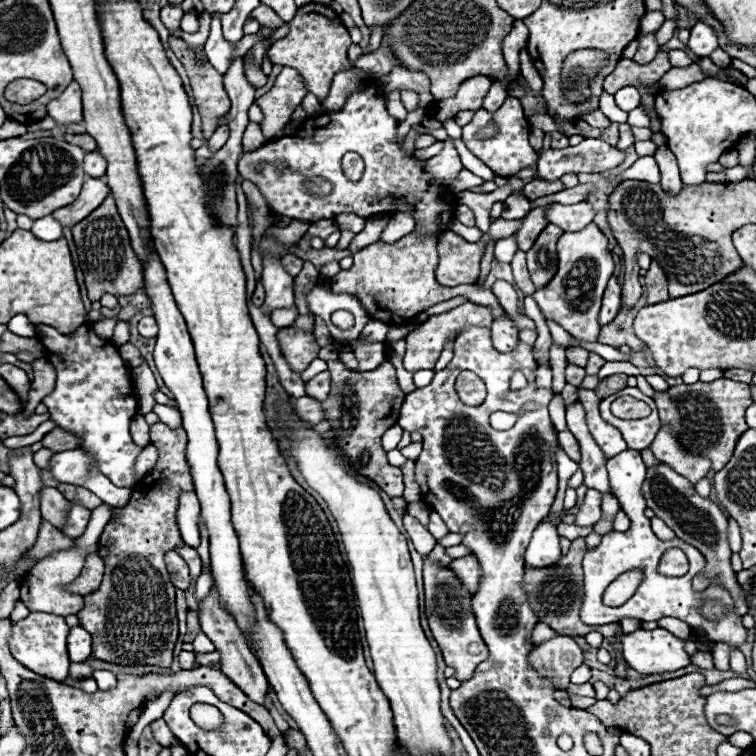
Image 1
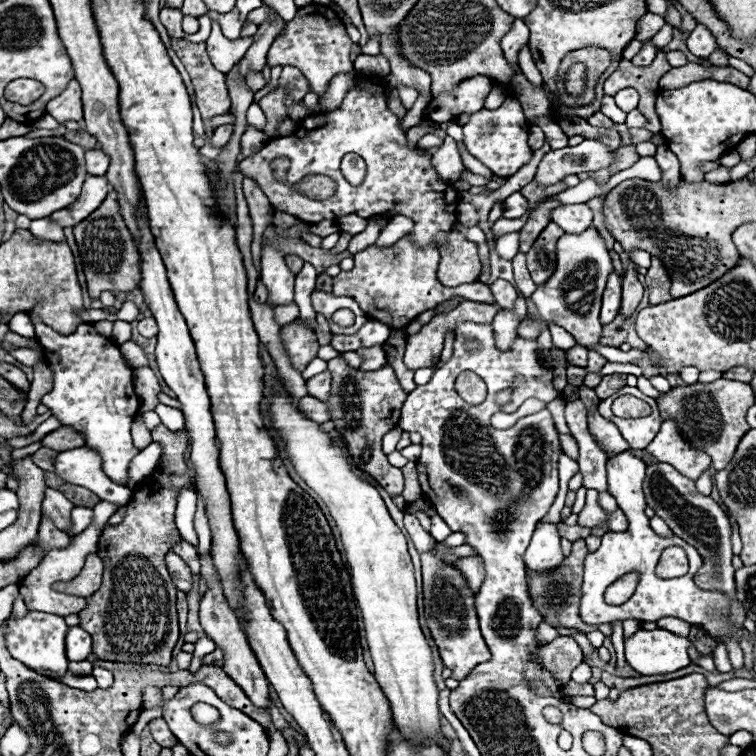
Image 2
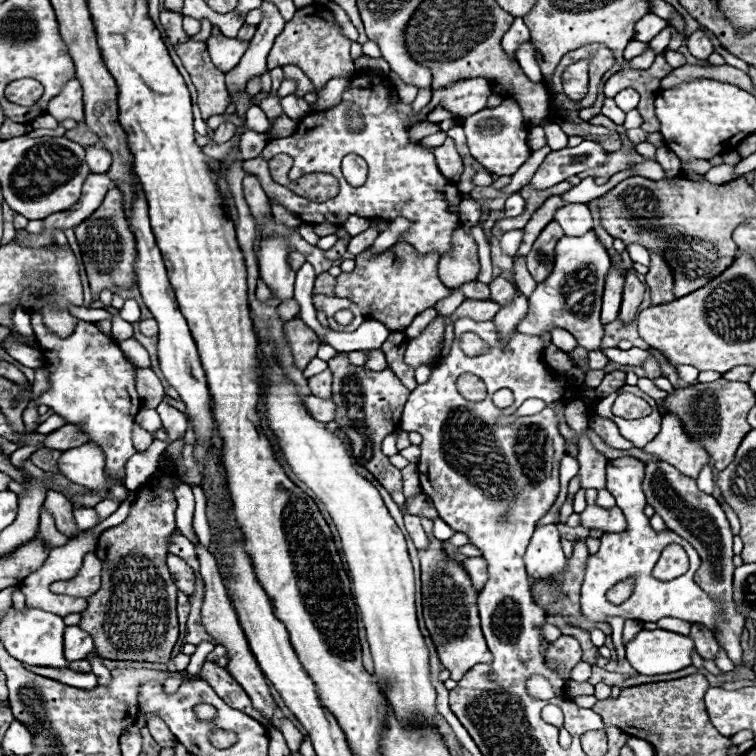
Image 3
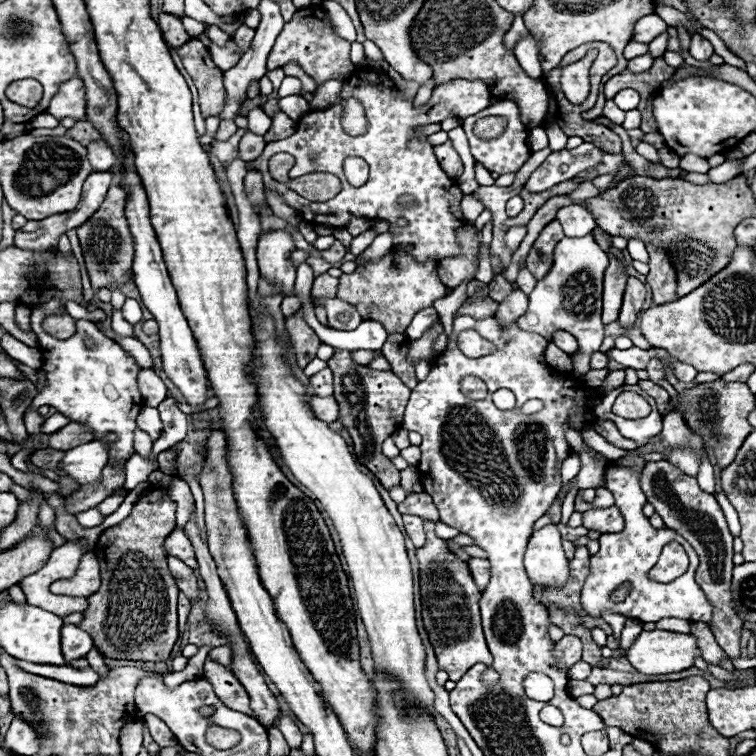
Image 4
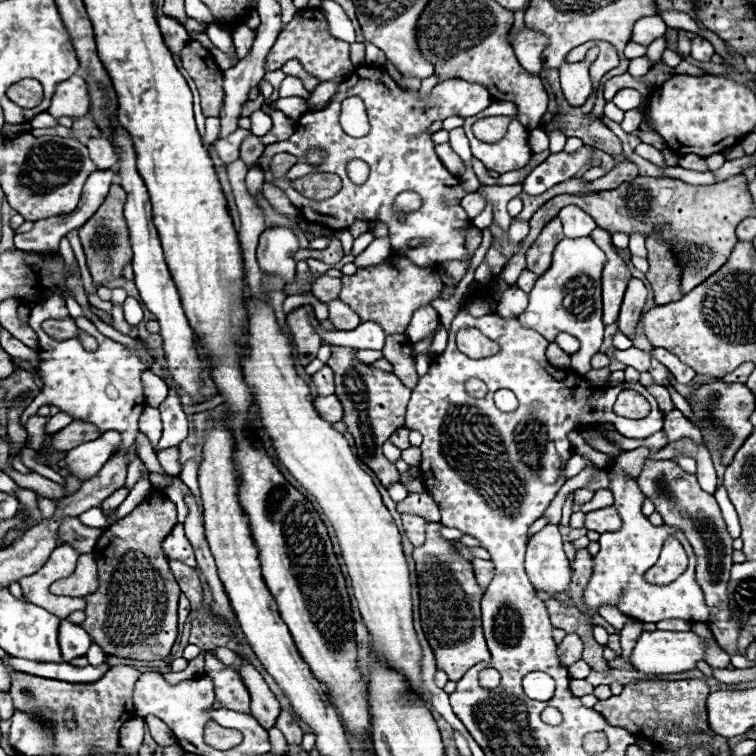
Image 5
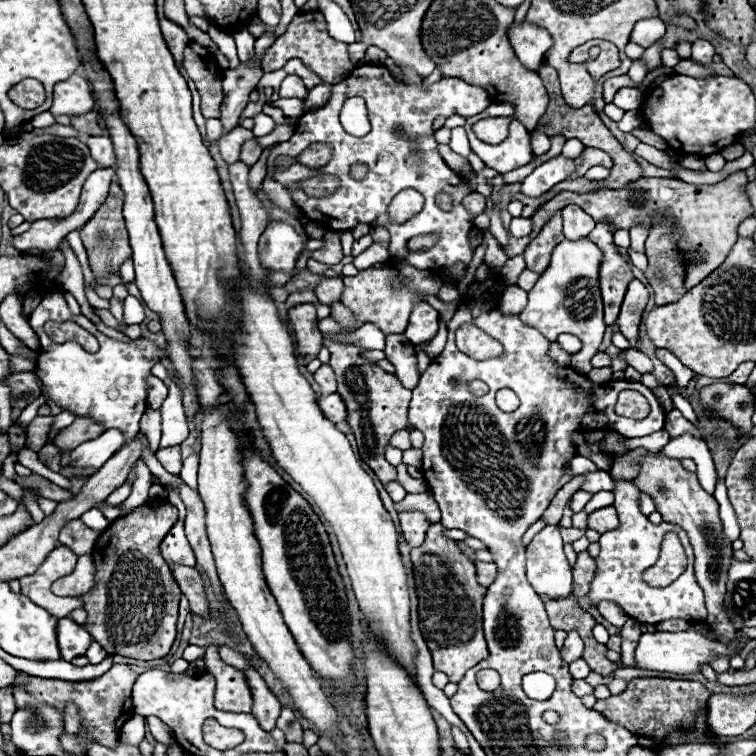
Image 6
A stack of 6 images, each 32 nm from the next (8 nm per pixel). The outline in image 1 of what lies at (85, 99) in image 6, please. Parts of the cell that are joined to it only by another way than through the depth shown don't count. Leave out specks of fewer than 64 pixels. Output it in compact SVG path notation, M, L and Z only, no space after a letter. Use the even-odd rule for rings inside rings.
M72 82L58 100L52 100L48 106L50 116L58 126L70 126L82 122L82 94L80 86Z

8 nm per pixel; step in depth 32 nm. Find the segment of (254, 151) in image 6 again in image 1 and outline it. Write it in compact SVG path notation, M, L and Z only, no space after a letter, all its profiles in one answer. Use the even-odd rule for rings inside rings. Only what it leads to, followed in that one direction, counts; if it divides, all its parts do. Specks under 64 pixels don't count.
M250 122L246 126L246 132L244 132L244 140L242 140L242 146L244 146L244 152L250 152L250 150L256 150L260 148L262 144L266 144L266 138L262 136L260 132L260 126Z

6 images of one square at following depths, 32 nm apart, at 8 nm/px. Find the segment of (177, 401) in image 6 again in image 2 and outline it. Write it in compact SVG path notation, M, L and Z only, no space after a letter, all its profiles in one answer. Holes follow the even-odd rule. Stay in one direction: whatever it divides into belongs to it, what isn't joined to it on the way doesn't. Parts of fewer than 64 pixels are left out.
M158 404L158 406L154 408L154 412L160 416L162 424L164 424L166 428L170 428L172 432L176 432L176 430L184 430L184 420L182 420L184 416L182 416L180 410L170 408L170 406L166 406L166 404ZM152 442L148 448L144 448L130 464L130 488L134 490L138 482L142 482L146 476L150 476L158 464L160 458L160 444Z

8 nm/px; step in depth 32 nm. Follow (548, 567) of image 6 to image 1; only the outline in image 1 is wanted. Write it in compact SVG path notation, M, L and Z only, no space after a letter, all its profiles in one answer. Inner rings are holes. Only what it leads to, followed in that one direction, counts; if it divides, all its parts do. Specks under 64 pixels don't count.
M542 522L534 534L532 534L532 540L526 548L526 554L524 554L524 560L526 564L532 564L532 566L552 566L558 558L560 558L560 544L558 544L558 532L556 532L556 526L548 524L548 522Z

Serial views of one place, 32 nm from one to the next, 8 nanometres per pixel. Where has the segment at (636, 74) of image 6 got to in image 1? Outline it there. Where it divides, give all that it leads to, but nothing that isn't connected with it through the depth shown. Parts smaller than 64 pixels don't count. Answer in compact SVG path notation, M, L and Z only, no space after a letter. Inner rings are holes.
M654 32L654 34L646 34L638 38L638 52L632 60L638 64L648 64L656 54L658 54L658 42L656 42L656 32Z

